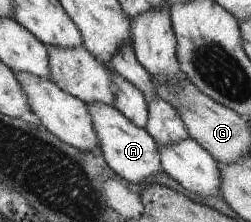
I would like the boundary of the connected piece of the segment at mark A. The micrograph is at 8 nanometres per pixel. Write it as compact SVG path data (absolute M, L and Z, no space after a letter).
M93 102L89 104L89 110L98 136L98 146L101 148L99 157L104 159L111 169L131 183L143 183L145 179L151 179L161 172L157 141L146 128L140 128L127 119L113 104Z

